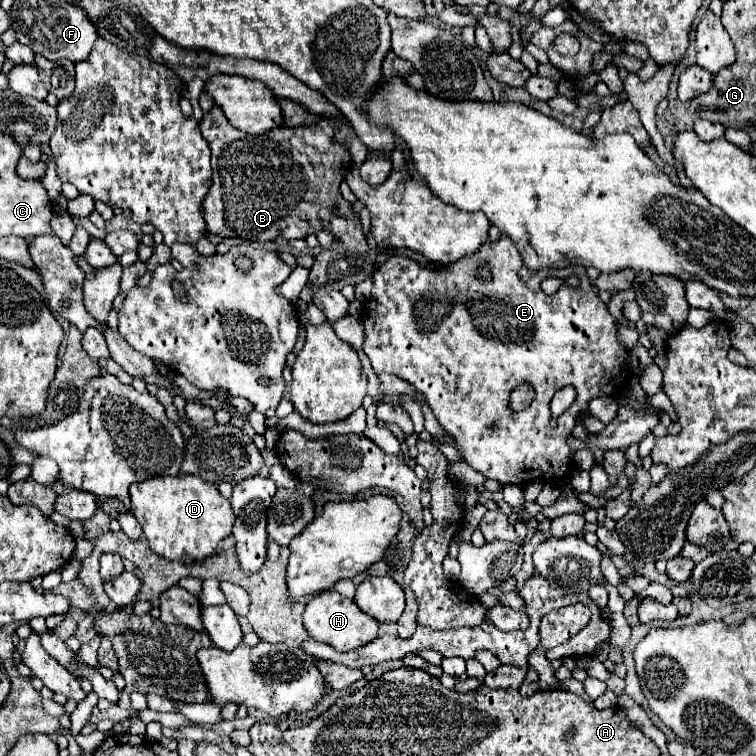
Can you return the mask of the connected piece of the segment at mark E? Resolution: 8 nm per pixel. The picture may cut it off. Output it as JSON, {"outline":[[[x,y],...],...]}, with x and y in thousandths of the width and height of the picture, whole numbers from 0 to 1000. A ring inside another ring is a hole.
{"outline":[[[663,311],[655,321],[644,319],[626,340],[615,340],[594,351],[591,361],[578,361],[557,353],[546,343],[517,337],[493,361],[491,393],[485,396],[478,419],[483,433],[480,462],[496,496],[525,496],[560,520],[586,573],[602,581],[615,612],[620,612],[628,623],[644,634],[660,636],[663,642],[694,642],[716,631],[724,639],[737,639],[737,634],[750,634],[758,618],[755,604],[761,597],[750,589],[750,578],[761,567],[763,557],[779,546],[776,533],[782,528],[811,522],[821,496],[824,501],[835,496],[832,470],[816,451],[813,422],[784,385],[774,353],[755,351],[747,356],[702,358],[692,351],[684,327],[671,316],[673,313]],[[636,345],[644,345],[649,356],[649,372],[631,372],[631,366],[626,366],[626,356],[631,356]],[[758,361],[769,369],[766,380],[745,374],[734,390],[718,388],[716,372],[721,366],[739,366],[747,372]],[[689,507],[700,507],[708,515],[708,528],[700,541],[684,546],[673,538],[673,520]],[[750,509],[761,512],[763,525],[729,565],[729,525]]]}

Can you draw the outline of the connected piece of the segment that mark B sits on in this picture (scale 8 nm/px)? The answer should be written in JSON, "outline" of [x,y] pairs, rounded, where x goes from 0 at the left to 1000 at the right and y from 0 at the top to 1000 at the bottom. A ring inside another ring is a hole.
{"outline":[[[282,139],[282,144],[269,152],[269,157],[266,157],[263,165],[266,165],[269,181],[274,181],[276,194],[279,194],[279,200],[282,200],[282,208],[279,208],[279,218],[282,218],[282,245],[279,245],[276,255],[271,258],[271,263],[269,263],[269,269],[266,269],[269,290],[271,290],[271,295],[274,295],[274,306],[276,306],[276,308],[284,308],[284,311],[290,311],[290,313],[319,313],[319,316],[327,316],[327,319],[361,319],[364,313],[403,316],[406,311],[414,311],[414,308],[419,308],[422,303],[435,303],[435,306],[440,306],[440,311],[443,311],[459,329],[472,332],[472,335],[478,335],[478,337],[485,337],[488,327],[485,327],[485,321],[483,321],[483,311],[480,311],[480,303],[478,303],[475,284],[467,279],[467,271],[464,271],[462,266],[456,266],[456,263],[451,261],[451,255],[448,255],[448,245],[451,245],[451,239],[456,237],[456,231],[462,229],[462,224],[467,221],[467,213],[464,213],[464,205],[462,205],[459,194],[456,194],[454,189],[443,189],[443,187],[440,187],[443,171],[448,168],[448,163],[446,163],[443,157],[425,157],[419,165],[409,165],[409,168],[377,168],[377,165],[374,165],[372,171],[361,171],[361,176],[351,176],[351,179],[340,181],[340,179],[319,176],[316,171],[311,171],[311,168],[300,160],[298,149],[295,149],[287,139]],[[440,274],[448,276],[446,284],[440,282]]]}

